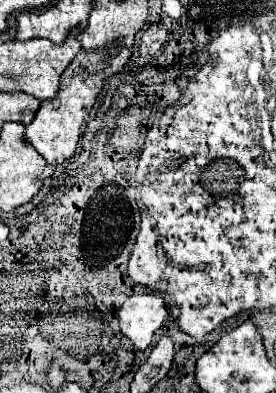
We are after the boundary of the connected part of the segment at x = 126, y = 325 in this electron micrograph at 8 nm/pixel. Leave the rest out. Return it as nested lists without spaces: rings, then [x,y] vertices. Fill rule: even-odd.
[[[135,294],[125,300],[119,310],[121,332],[133,342],[137,350],[145,350],[153,334],[169,318],[169,308],[159,294]]]

